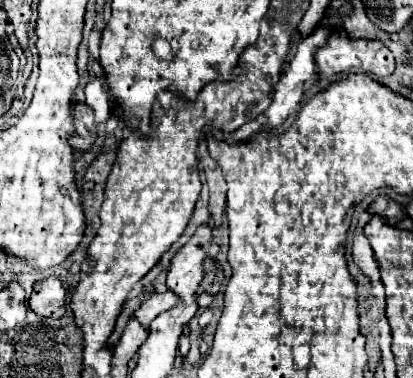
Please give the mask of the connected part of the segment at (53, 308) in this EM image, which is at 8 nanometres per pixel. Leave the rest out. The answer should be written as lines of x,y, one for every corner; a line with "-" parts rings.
48,277
46,281
34,287
28,307
40,317
62,317
66,311
66,291
56,277

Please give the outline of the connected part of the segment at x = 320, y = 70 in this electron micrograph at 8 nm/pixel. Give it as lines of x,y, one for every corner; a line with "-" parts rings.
338,27
332,31
324,47
316,49
314,61
316,61
316,79
320,81
330,79
332,75
338,73
366,73
372,77
388,77
394,73
394,55
384,43
370,39
350,39
346,29

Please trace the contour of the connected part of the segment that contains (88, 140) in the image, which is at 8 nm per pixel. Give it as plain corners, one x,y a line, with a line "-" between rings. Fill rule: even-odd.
75,98
73,102
76,103
75,108
72,110
76,130
71,132
71,136
76,137
78,135
78,139
72,139
70,143
76,149
88,149
96,139
94,112
85,103
77,103

